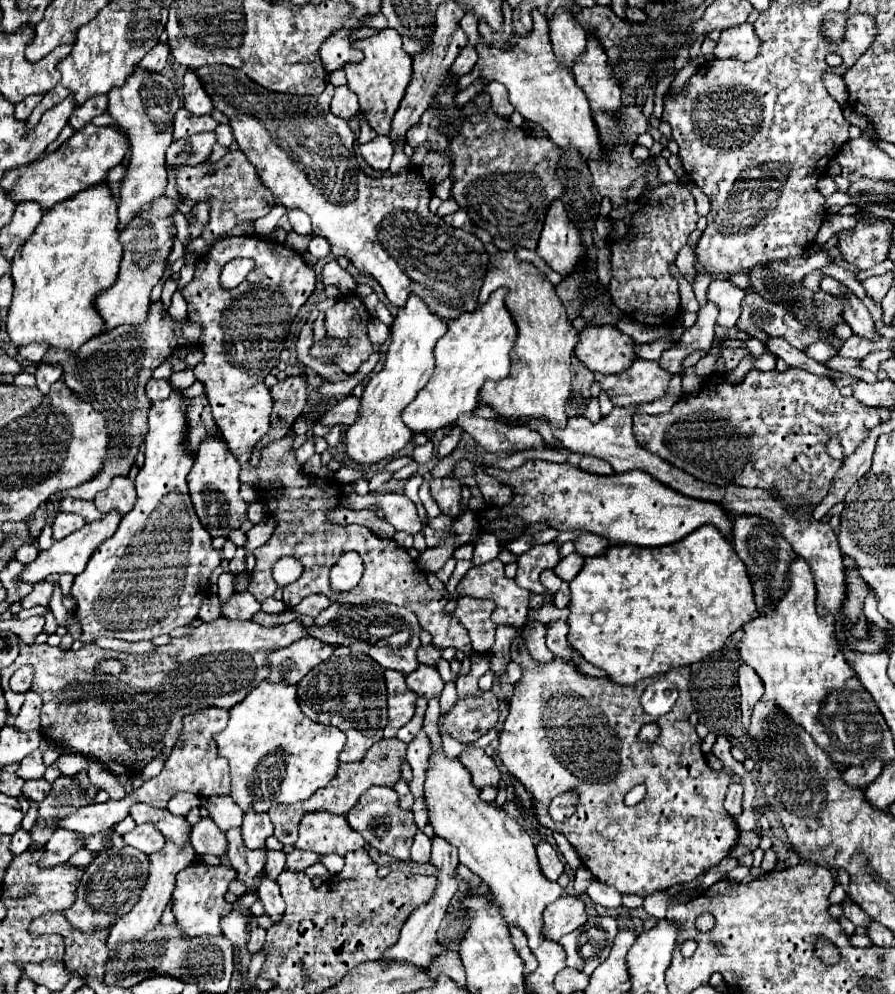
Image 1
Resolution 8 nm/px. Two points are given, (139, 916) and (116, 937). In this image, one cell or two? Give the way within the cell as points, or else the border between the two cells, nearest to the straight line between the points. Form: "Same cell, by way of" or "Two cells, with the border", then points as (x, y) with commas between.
Same cell, by way of (125, 929)

